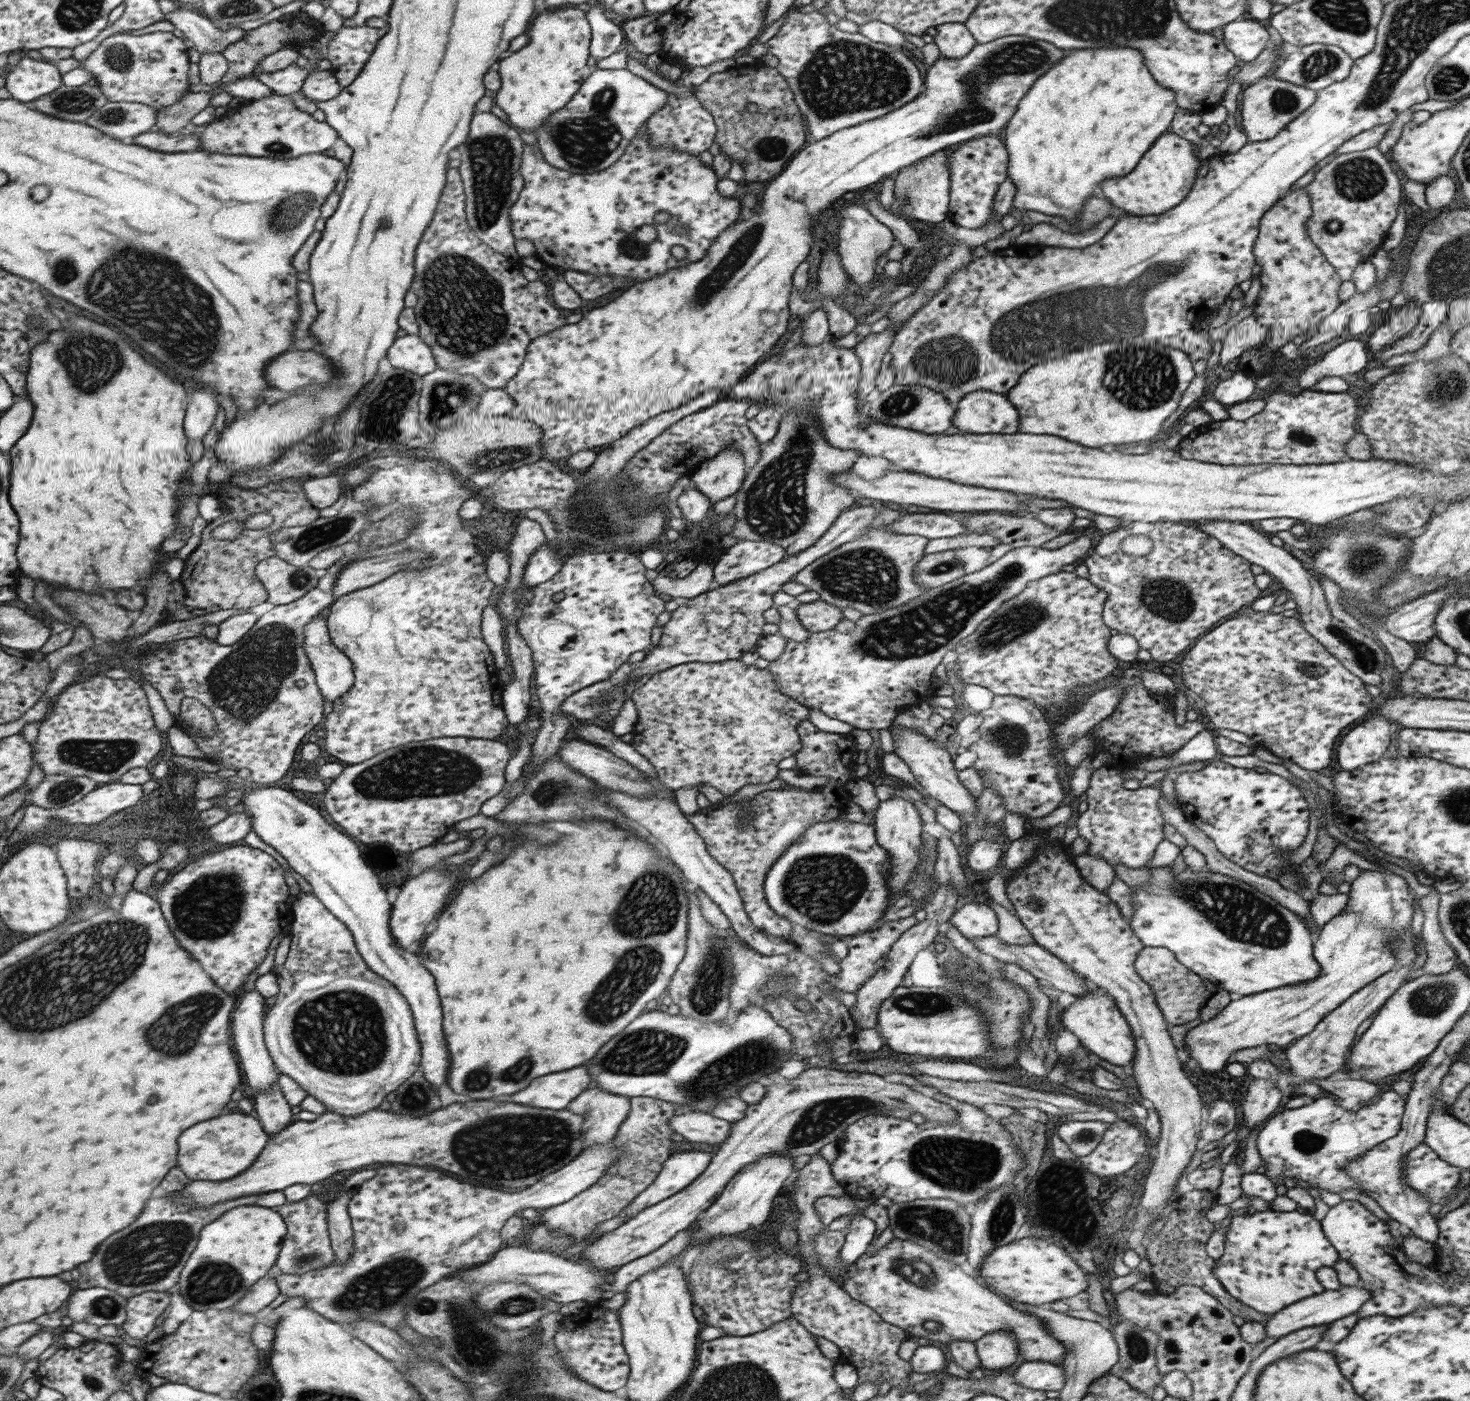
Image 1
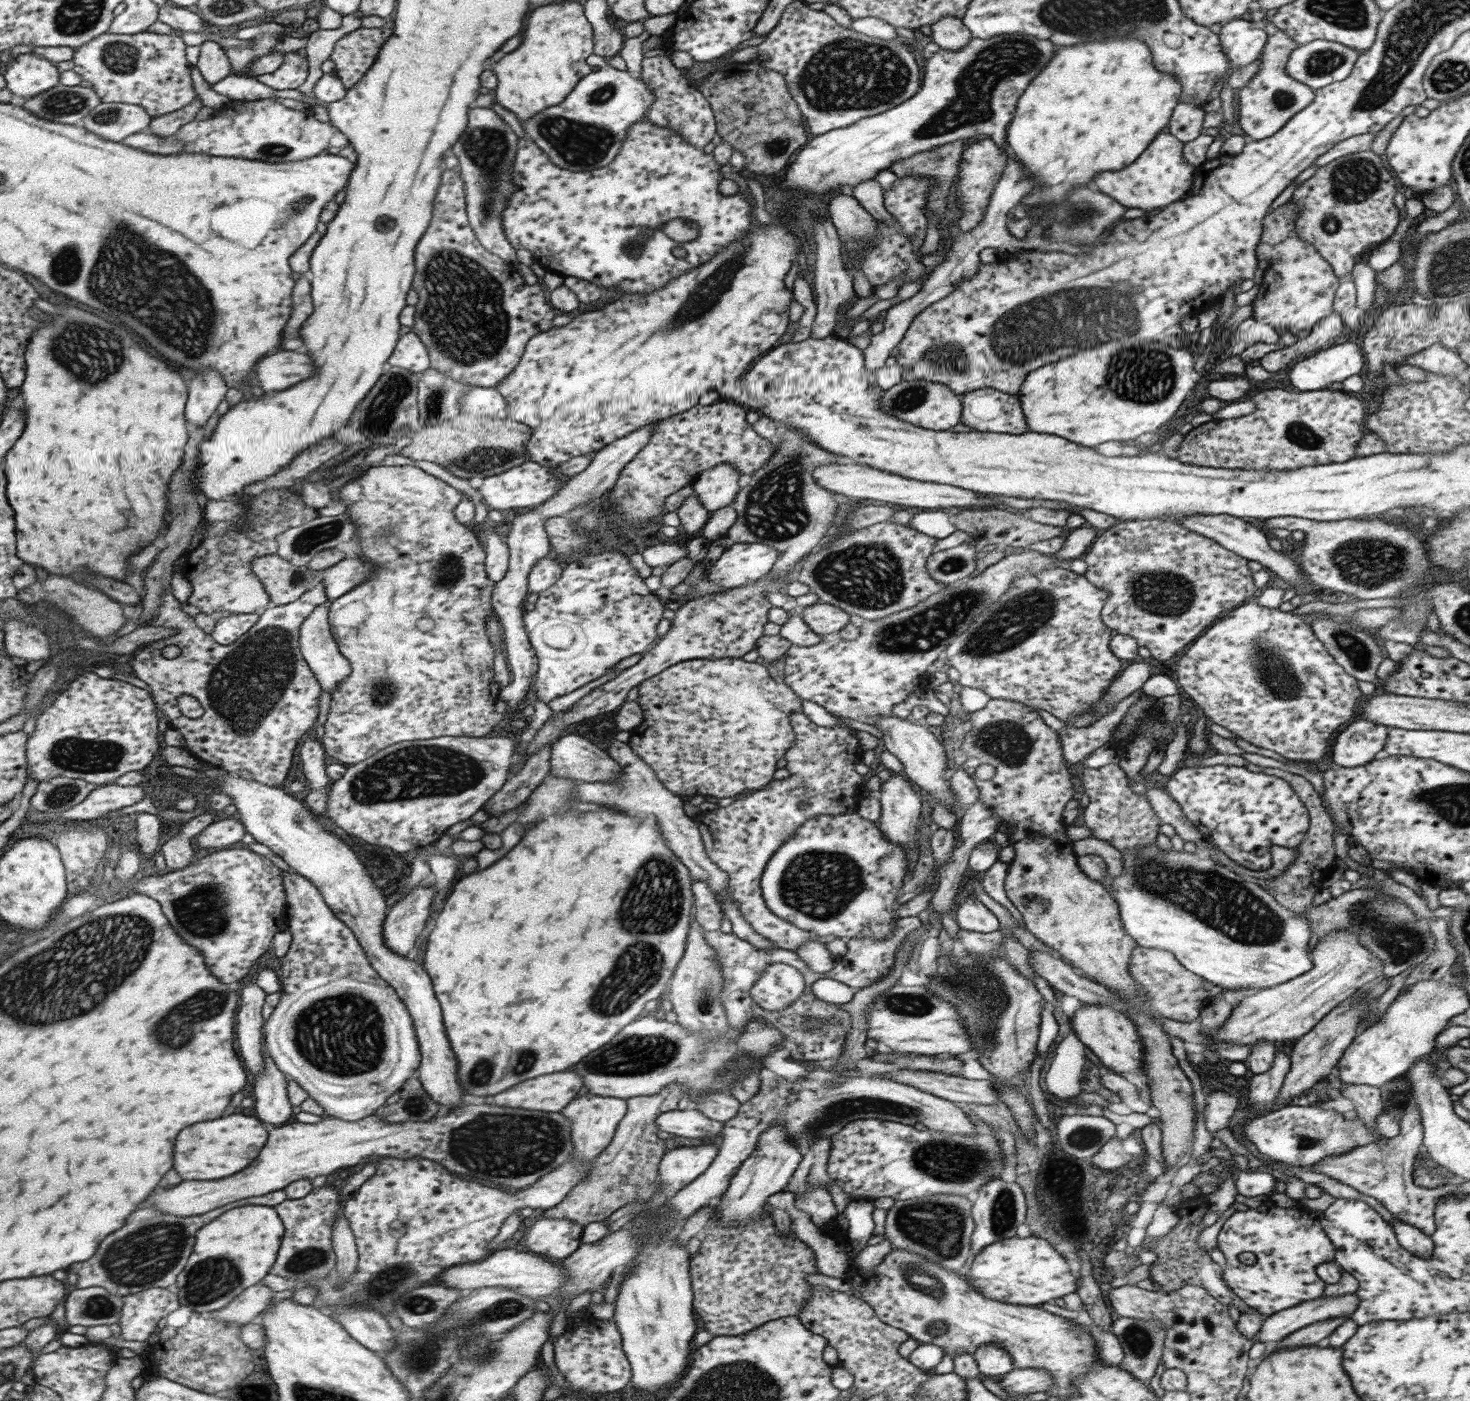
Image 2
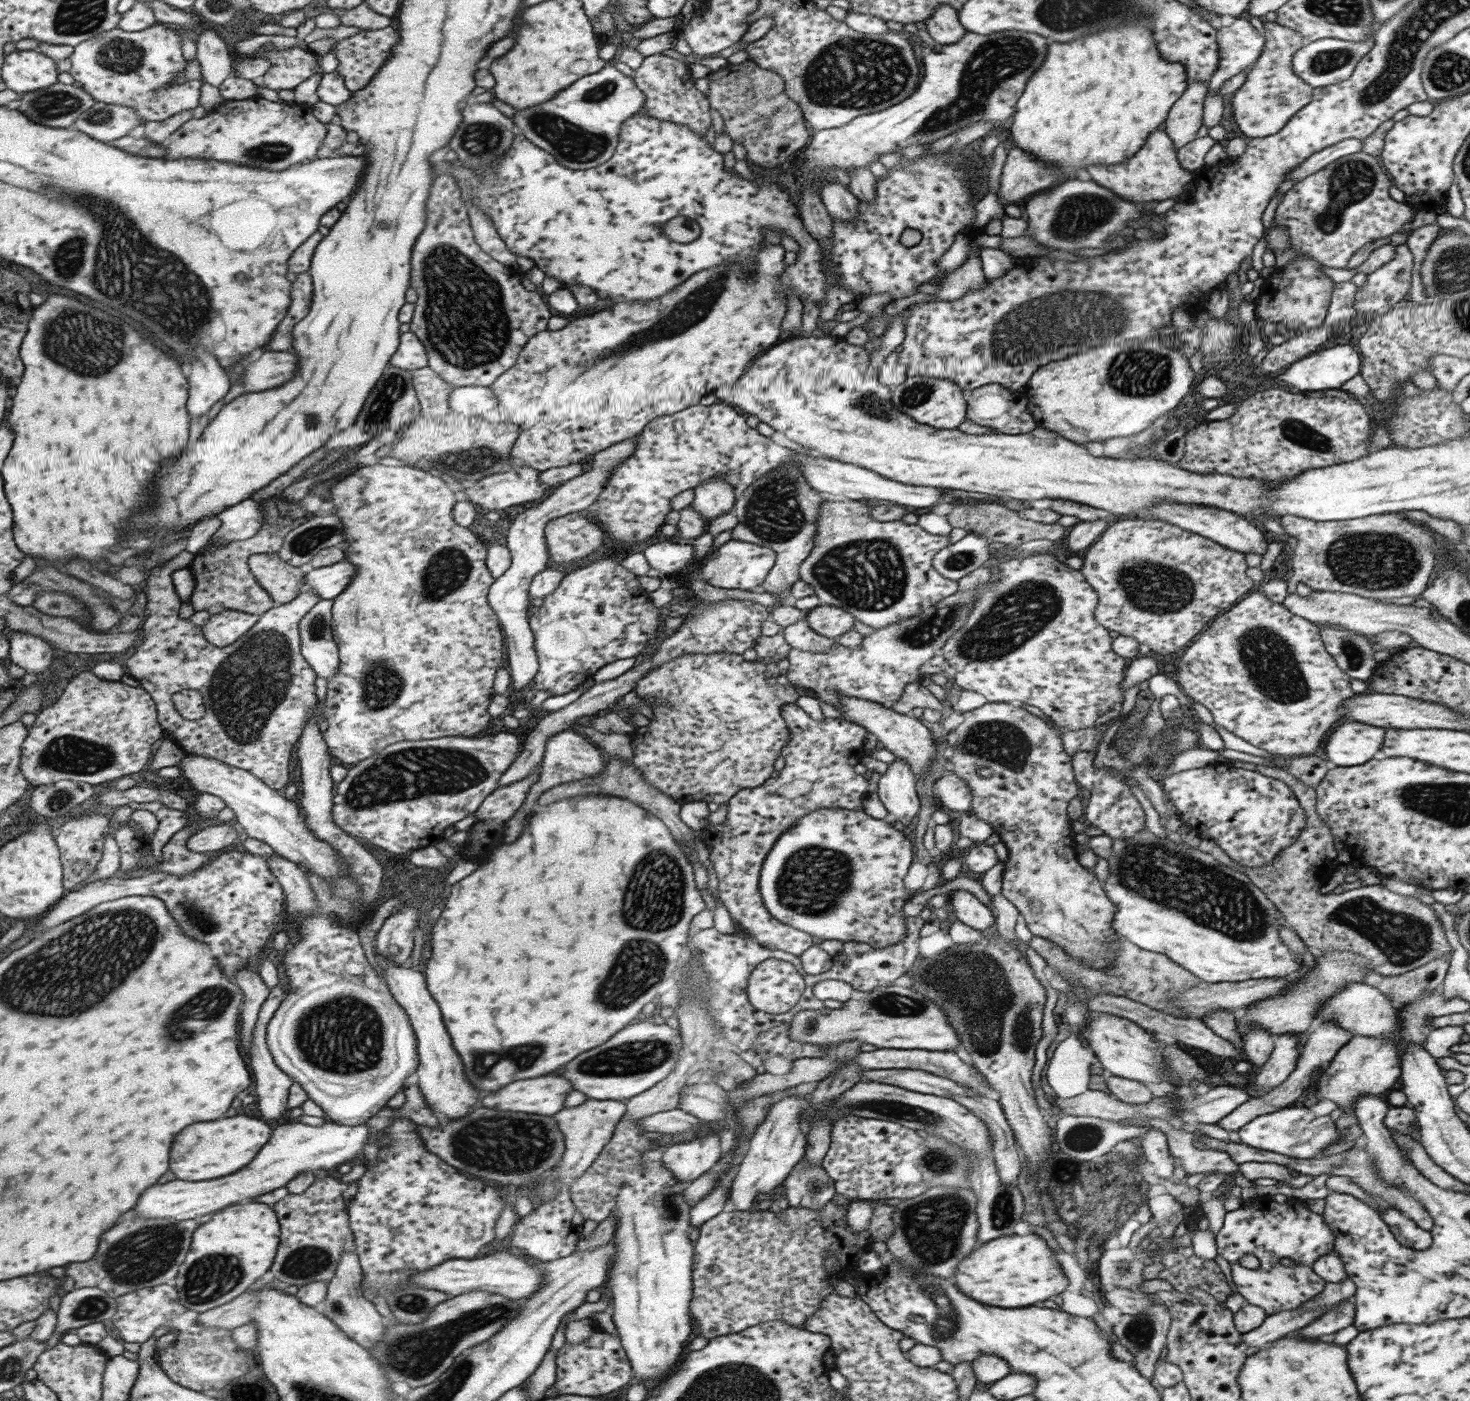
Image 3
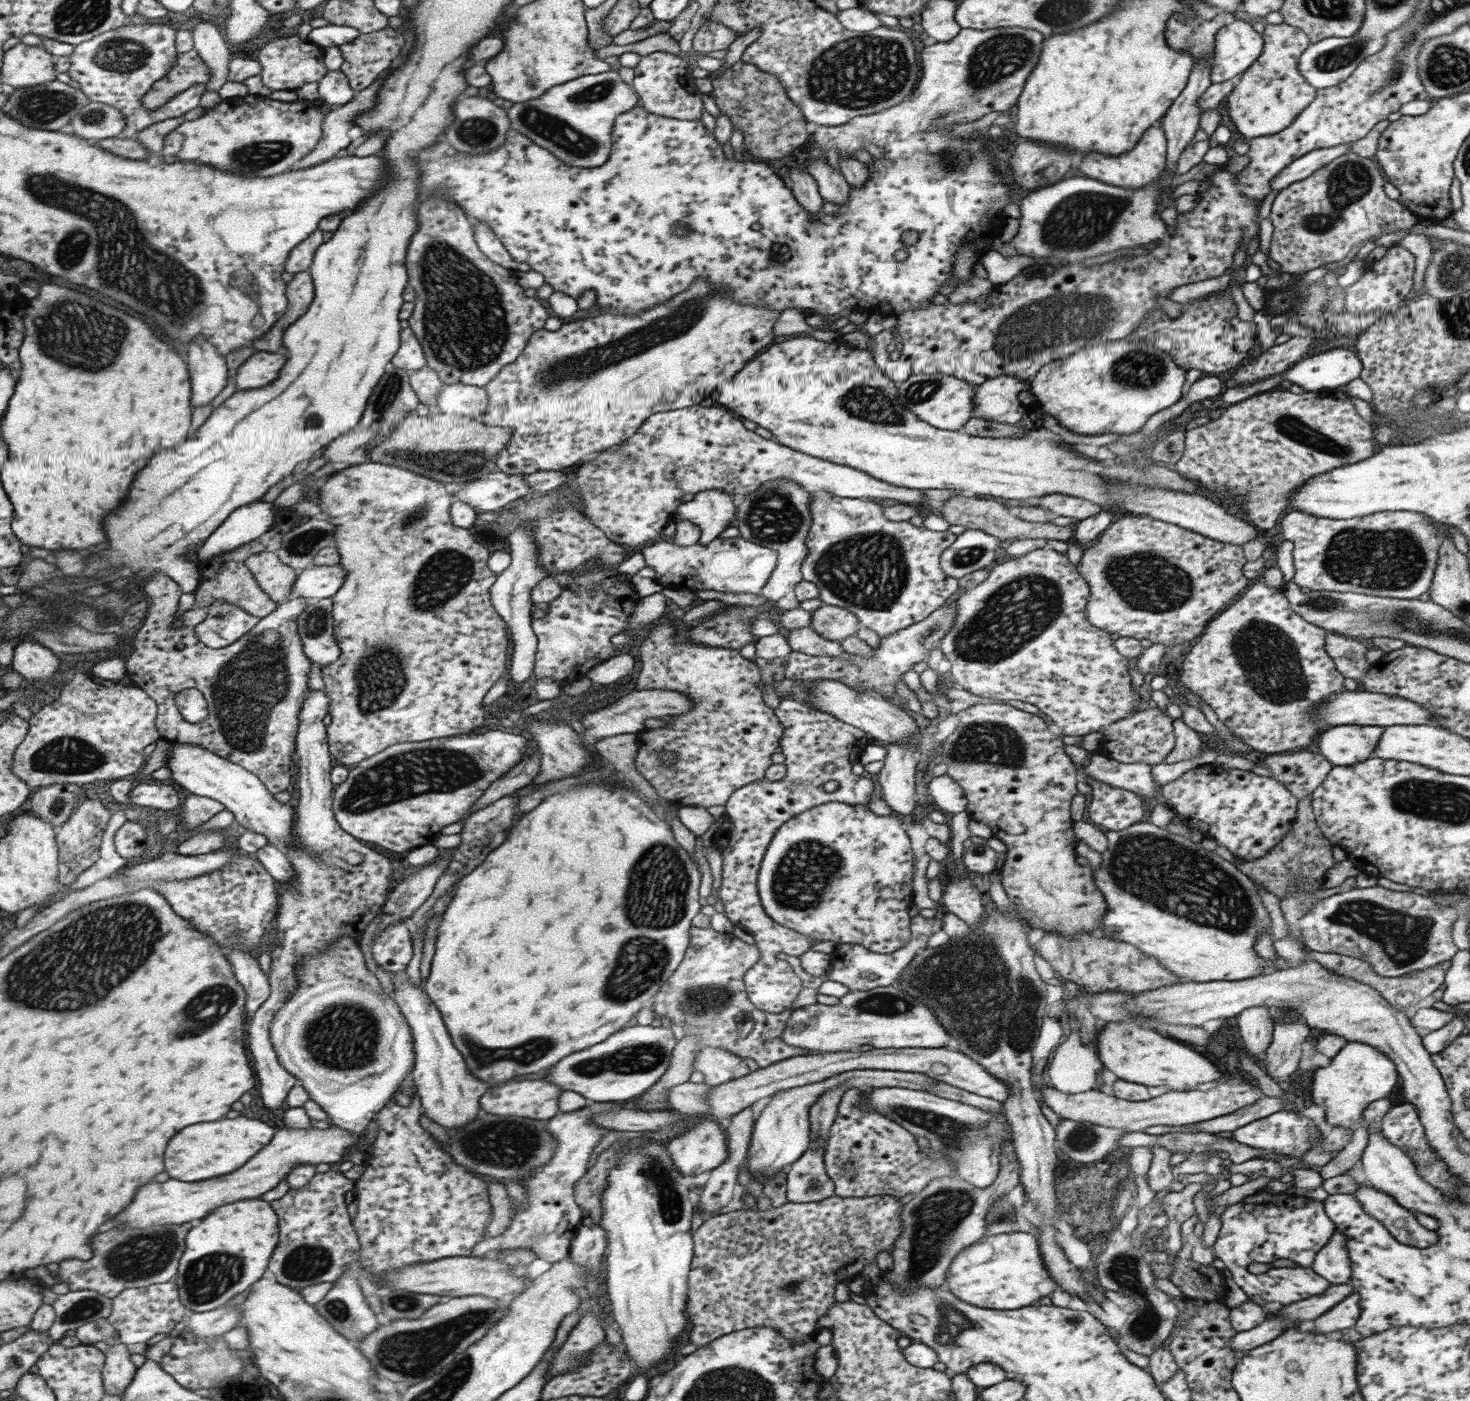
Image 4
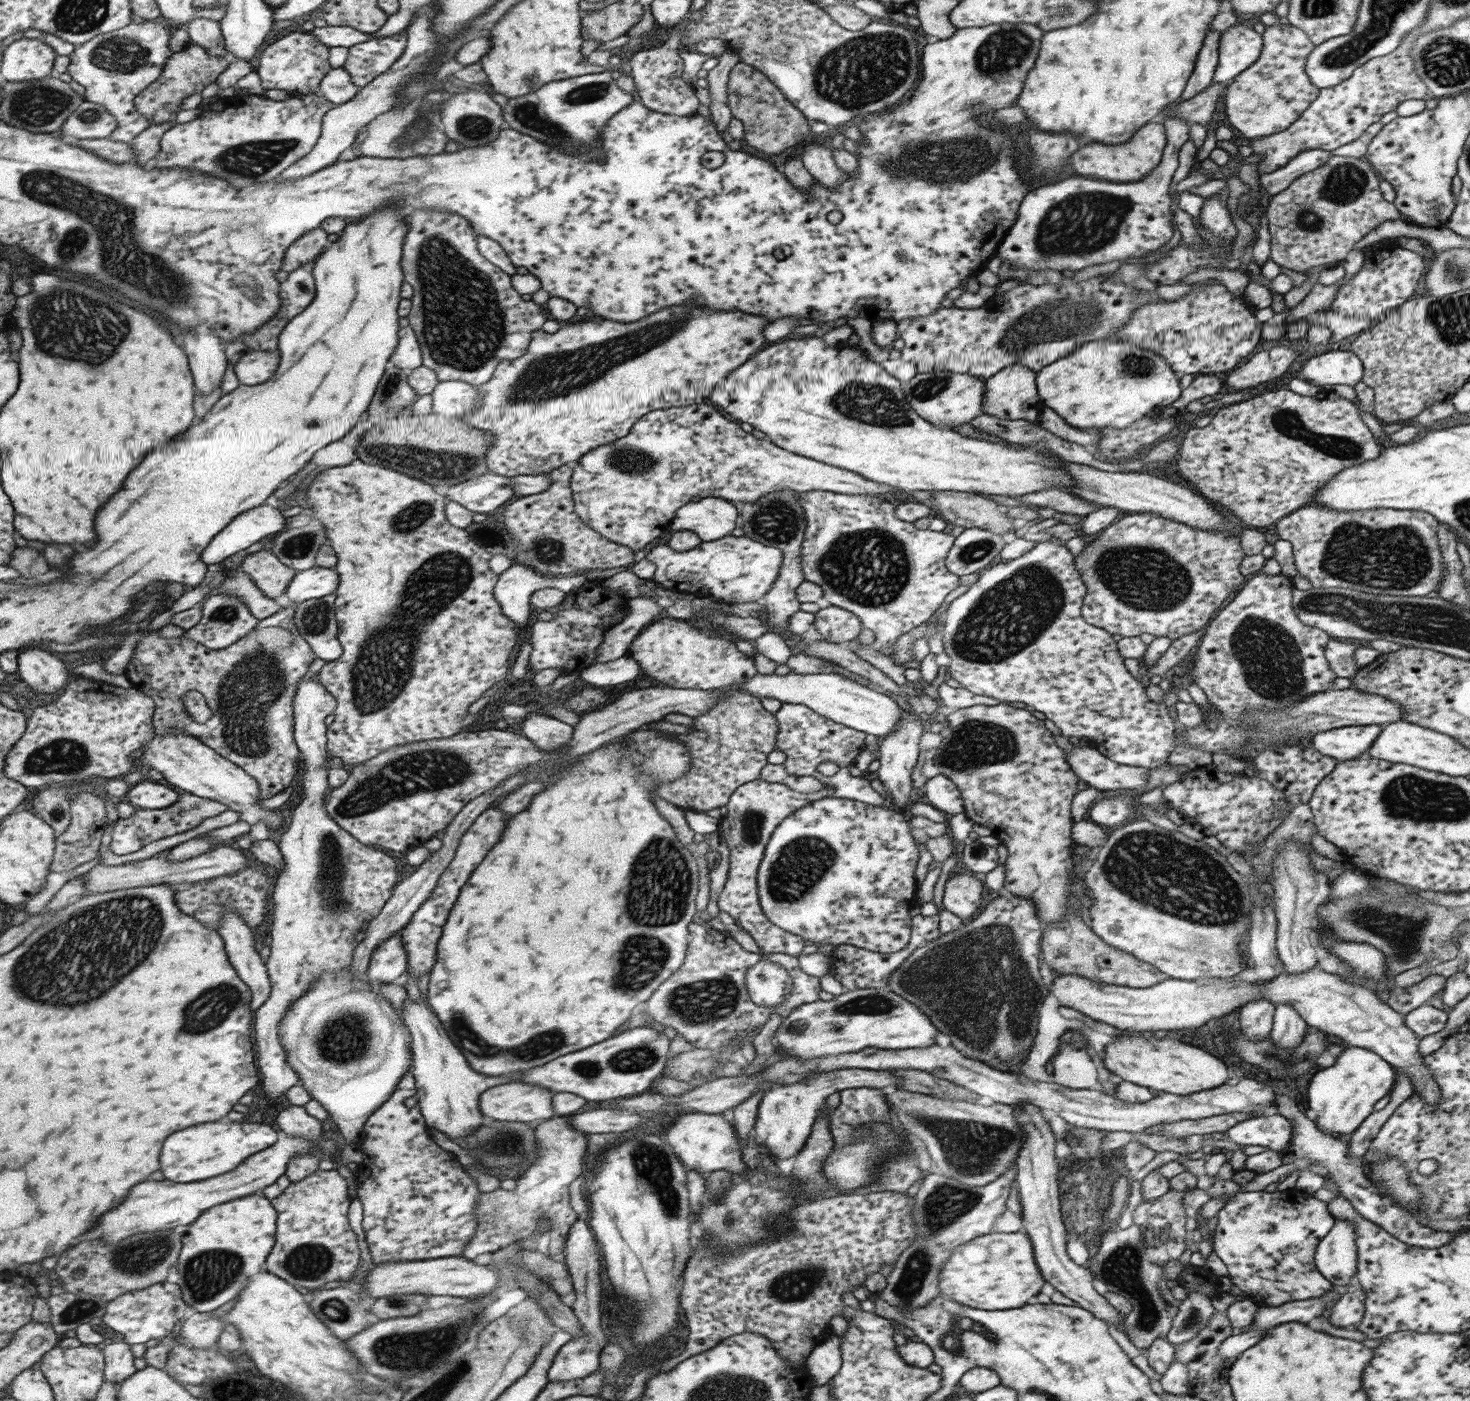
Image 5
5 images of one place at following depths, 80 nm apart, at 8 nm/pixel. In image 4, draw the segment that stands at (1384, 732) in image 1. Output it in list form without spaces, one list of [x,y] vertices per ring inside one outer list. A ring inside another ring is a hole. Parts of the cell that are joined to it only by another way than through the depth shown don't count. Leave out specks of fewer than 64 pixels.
[[[1347,724],[1329,727],[1317,736],[1317,752],[1335,766],[1363,762],[1372,756],[1383,729],[1382,726]]]

